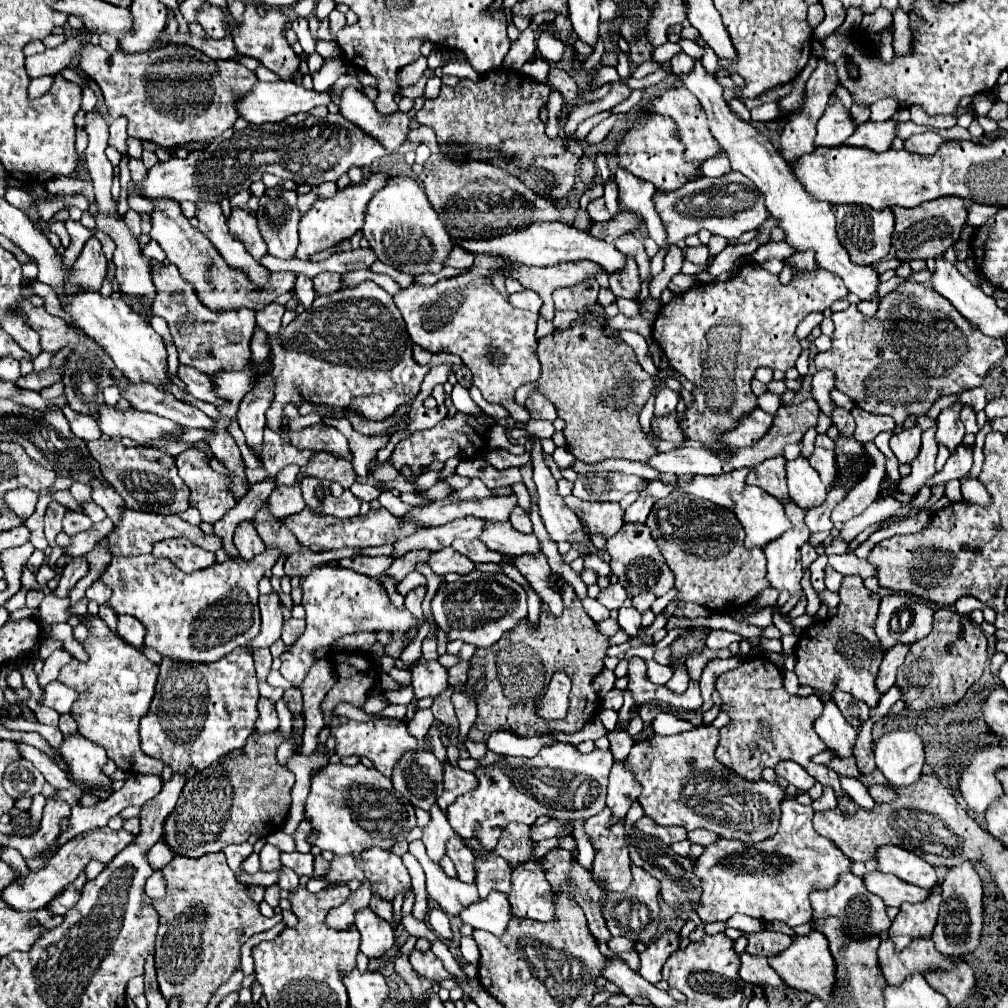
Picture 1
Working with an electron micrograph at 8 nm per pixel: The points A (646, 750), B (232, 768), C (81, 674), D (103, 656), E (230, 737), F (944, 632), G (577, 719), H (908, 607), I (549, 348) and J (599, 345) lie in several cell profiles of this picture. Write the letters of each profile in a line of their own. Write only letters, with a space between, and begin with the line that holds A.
A
B
C D
E
F
G
H
I J

